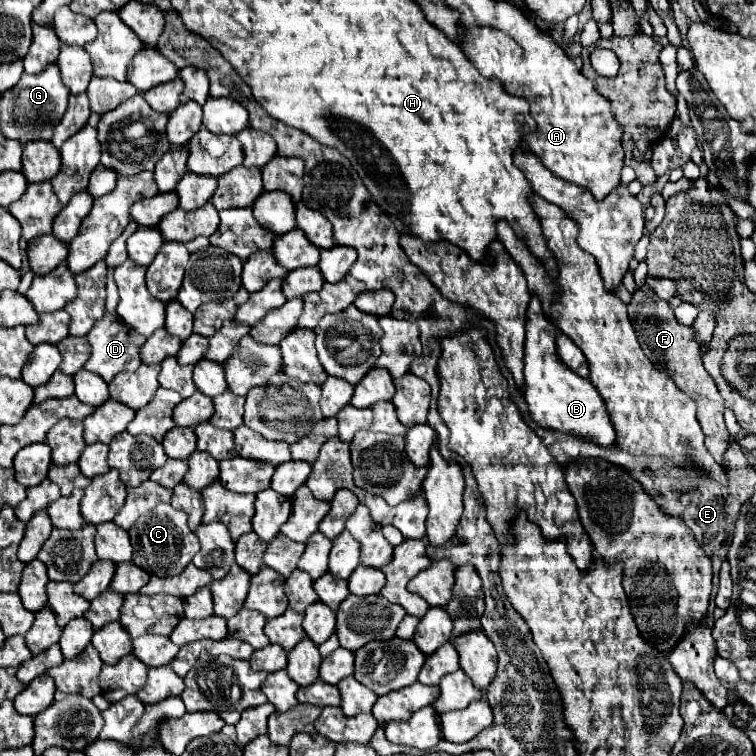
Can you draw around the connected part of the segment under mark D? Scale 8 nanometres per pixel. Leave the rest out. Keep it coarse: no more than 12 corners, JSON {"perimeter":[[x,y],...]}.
{"perimeter":[[104,315],[90,329],[86,369],[106,383],[140,367],[144,335]]}

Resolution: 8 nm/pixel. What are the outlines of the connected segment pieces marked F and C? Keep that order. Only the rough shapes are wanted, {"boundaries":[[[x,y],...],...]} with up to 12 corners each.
{"boundaries":[[[648,283],[628,317],[648,359],[698,405],[722,463],[724,399],[702,367],[694,329]],[[166,503],[128,533],[132,563],[182,573],[200,549],[188,517]]]}

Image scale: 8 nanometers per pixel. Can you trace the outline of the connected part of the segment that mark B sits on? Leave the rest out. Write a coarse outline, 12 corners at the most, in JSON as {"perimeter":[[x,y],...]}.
{"perimeter":[[540,297],[526,313],[524,397],[542,427],[612,445],[590,379],[562,365]]}

